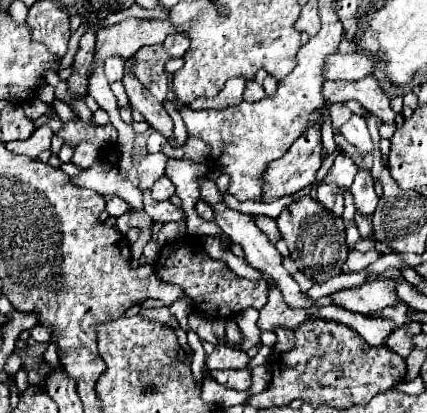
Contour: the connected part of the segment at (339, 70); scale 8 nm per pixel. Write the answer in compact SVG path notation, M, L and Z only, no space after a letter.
M346 53L346 55L330 55L328 67L324 69L324 75L328 79L344 79L344 81L360 81L374 73L376 59L368 53Z

